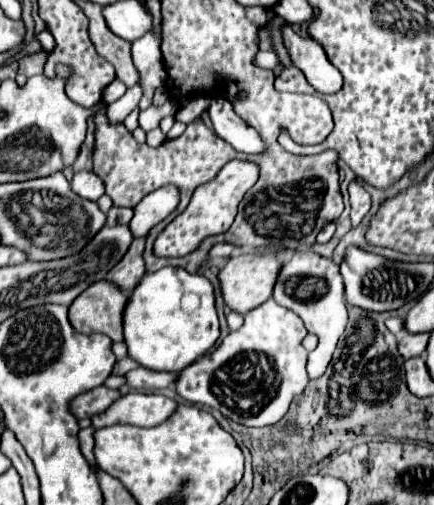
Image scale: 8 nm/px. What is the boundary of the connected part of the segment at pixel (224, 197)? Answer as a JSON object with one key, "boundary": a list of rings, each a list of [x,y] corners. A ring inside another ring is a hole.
{"boundary":[[[241,160],[241,162],[227,162],[215,180],[199,186],[189,202],[189,206],[179,214],[155,240],[155,254],[157,256],[185,256],[191,250],[199,246],[199,242],[207,236],[223,234],[229,230],[237,216],[237,206],[243,198],[243,194],[257,182],[259,167],[253,162]]]}

